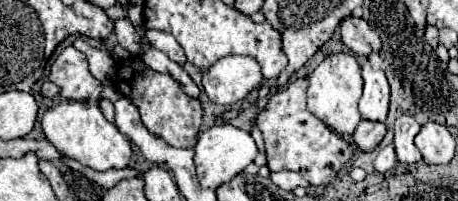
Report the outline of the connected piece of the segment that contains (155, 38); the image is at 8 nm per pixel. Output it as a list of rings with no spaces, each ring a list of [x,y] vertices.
[[[149,29],[149,31],[145,31],[145,35],[147,35],[149,43],[151,43],[155,49],[159,49],[159,51],[167,53],[175,63],[179,63],[179,65],[185,65],[185,63],[187,63],[185,51],[179,47],[179,43],[175,41],[175,37],[173,37],[173,35],[163,33],[163,31],[151,31],[151,29]]]

